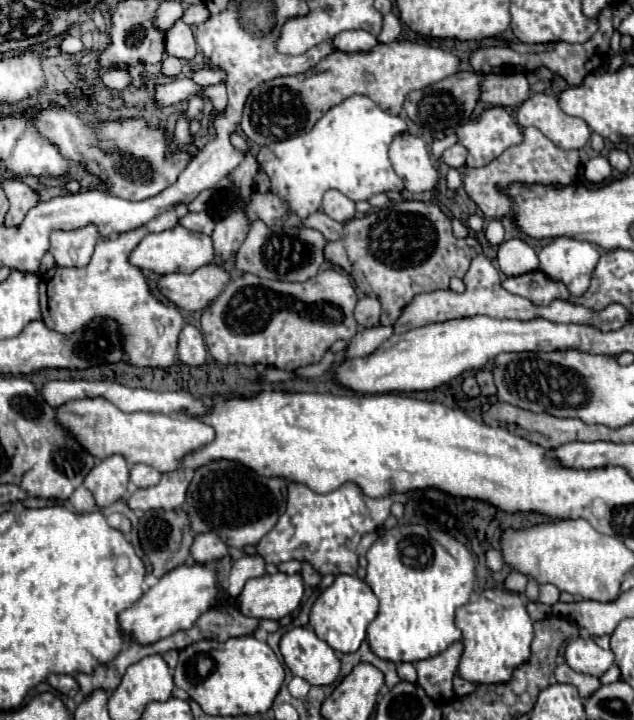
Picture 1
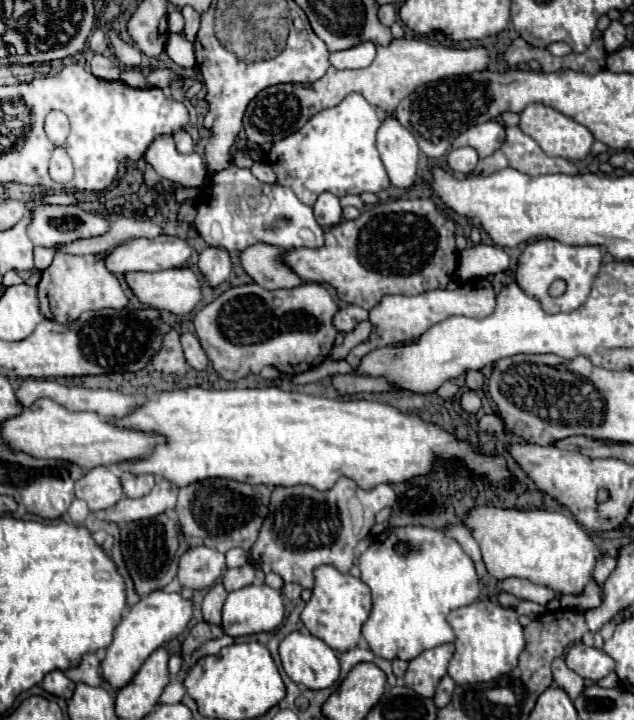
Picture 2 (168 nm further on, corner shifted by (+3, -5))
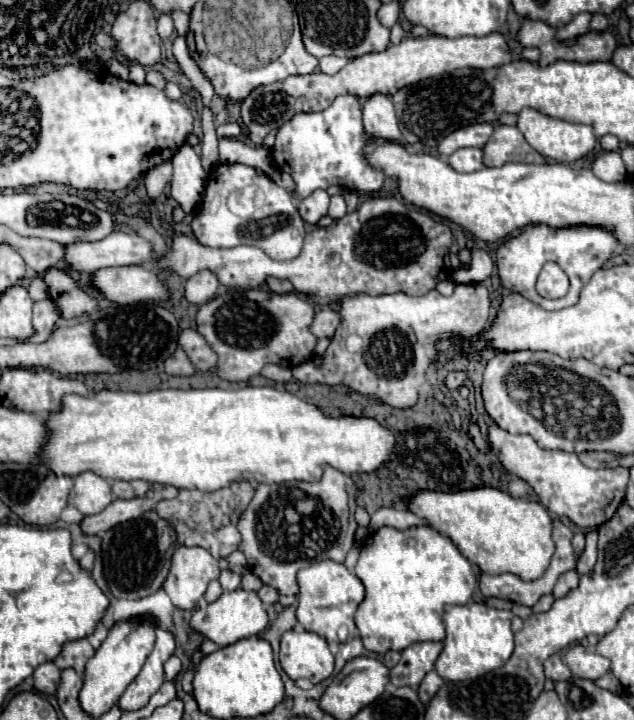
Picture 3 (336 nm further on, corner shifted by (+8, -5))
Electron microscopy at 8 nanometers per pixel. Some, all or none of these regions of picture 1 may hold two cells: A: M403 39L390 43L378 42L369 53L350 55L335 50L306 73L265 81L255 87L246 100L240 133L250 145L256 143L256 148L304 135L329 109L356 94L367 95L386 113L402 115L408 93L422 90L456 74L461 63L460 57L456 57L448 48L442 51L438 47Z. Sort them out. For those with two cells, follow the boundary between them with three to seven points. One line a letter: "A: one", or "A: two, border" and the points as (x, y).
A: one

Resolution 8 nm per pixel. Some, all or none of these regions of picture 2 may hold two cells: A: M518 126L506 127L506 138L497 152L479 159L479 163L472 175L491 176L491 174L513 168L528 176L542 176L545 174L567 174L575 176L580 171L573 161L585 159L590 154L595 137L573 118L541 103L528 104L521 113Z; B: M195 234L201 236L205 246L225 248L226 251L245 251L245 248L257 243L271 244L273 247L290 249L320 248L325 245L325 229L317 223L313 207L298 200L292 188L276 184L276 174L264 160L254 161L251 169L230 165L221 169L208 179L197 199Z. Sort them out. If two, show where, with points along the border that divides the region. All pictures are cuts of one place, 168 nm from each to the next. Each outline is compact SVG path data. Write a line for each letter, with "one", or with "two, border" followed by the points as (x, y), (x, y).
A: two, border (517, 127), (526, 133), (548, 155), (560, 156), (572, 161)
B: two, border (250, 169), (261, 181), (275, 183)

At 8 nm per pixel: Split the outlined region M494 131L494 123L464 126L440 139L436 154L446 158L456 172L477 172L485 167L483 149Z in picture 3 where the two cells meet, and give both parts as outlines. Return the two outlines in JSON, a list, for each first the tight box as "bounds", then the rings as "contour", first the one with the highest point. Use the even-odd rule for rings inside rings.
[{"bounds":[436,123,494,158],"contour":[[[477,123],[464,126],[440,139],[436,154],[447,158],[460,148],[473,147],[484,149],[494,131],[494,123]]]},{"bounds":[446,147,485,172],"contour":[[[465,147],[456,150],[452,155],[447,156],[446,161],[456,172],[477,172],[485,167],[483,162],[483,149]]]}]

